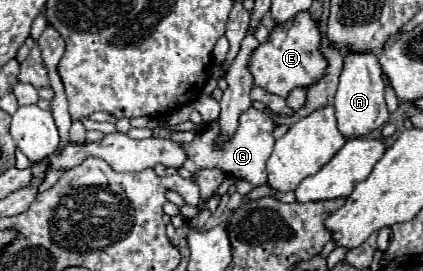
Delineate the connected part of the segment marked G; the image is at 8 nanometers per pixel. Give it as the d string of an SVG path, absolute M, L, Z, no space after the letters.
M248 107L240 115L238 129L228 141L216 143L216 137L220 135L220 125L218 125L218 119L214 119L212 123L204 127L204 131L198 131L190 143L182 143L182 147L184 151L188 151L188 159L192 159L198 169L220 169L224 175L246 179L252 185L262 185L268 181L266 159L270 157L272 147L274 147L274 129L276 129L276 123L266 111Z

